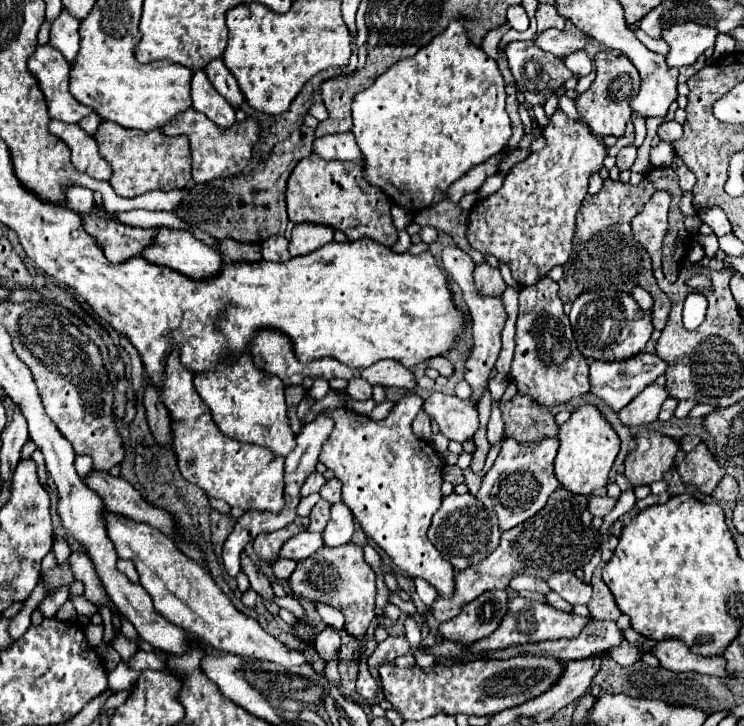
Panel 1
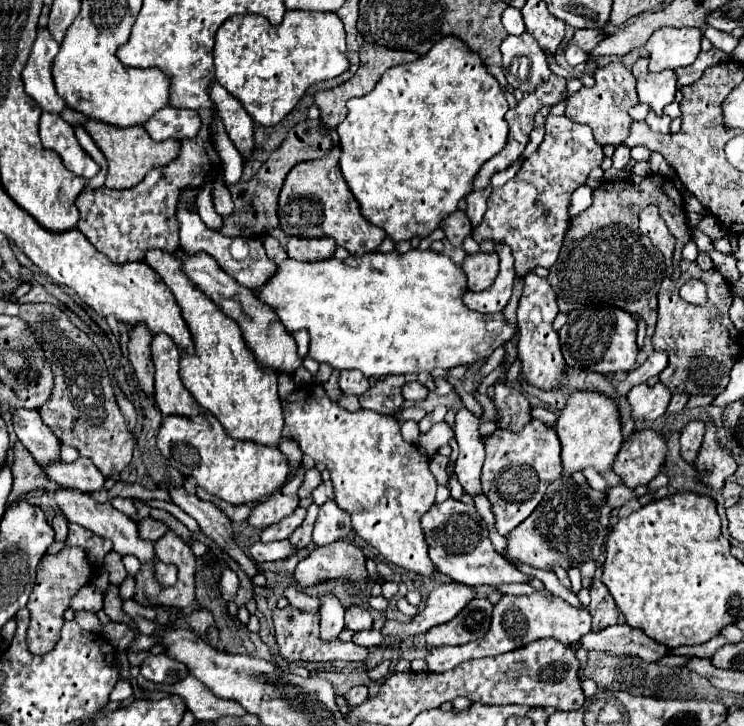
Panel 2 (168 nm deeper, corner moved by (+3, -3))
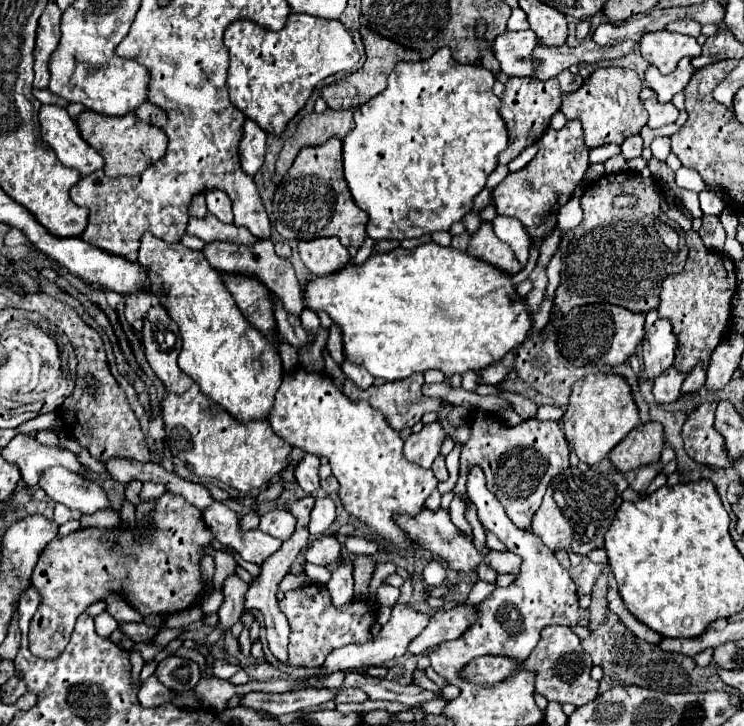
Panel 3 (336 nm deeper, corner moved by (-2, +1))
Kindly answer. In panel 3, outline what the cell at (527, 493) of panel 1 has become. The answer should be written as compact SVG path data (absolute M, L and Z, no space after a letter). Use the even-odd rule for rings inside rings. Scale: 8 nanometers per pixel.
M475 412L469 418L469 422L471 422L471 438L465 442L460 455L459 480L453 488L454 496L459 496L466 505L470 502L466 491L467 472L473 464L479 464L487 476L487 488L491 492L495 492L495 496L507 510L507 516L511 518L511 522L517 528L527 530L535 510L539 510L539 506L541 506L541 500L545 496L545 490L547 490L547 484L551 482L551 478L555 478L559 472L569 468L569 446L567 446L567 440L563 438L561 426L557 422L521 422L519 426L511 428L511 426L501 426L495 420L495 416L487 414L487 412Z

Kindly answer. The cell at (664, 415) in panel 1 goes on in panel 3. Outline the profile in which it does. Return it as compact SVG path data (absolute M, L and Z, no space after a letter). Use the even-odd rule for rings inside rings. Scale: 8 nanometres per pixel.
M695 368L691 374L685 376L685 382L681 386L681 396L697 392L703 384L705 384L705 370L703 368Z

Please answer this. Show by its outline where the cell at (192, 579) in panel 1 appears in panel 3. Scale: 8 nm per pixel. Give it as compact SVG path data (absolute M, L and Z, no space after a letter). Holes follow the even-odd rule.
M65 468L47 470L47 474L43 474L39 480L39 486L49 498L65 504L71 510L79 510L81 514L95 514L97 510L111 508L107 494L97 482Z

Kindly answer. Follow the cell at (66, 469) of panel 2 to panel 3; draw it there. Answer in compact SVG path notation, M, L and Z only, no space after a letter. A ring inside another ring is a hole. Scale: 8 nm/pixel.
M17 434L1 452L7 462L15 462L21 468L23 480L31 488L37 486L41 474L53 466L63 466L83 476L89 474L89 468L79 462L77 454L59 446L43 446L27 434Z

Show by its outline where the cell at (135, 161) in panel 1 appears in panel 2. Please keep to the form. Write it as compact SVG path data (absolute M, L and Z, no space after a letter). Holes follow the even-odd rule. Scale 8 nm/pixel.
M86 120L84 122L86 132L92 136L96 146L102 150L108 162L108 174L106 174L106 186L108 188L132 188L138 184L148 170L152 168L162 168L168 162L174 160L178 154L180 142L176 140L166 140L166 142L154 142L142 126L132 126L132 128L118 128L110 124L102 124L98 120Z

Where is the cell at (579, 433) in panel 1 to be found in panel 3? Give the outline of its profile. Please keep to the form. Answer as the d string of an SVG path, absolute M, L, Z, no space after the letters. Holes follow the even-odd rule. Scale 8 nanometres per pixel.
M589 374L573 384L569 406L561 422L569 448L579 456L579 460L597 464L609 456L615 444L619 444L629 434L629 430L639 424L639 414L631 390L621 376Z

